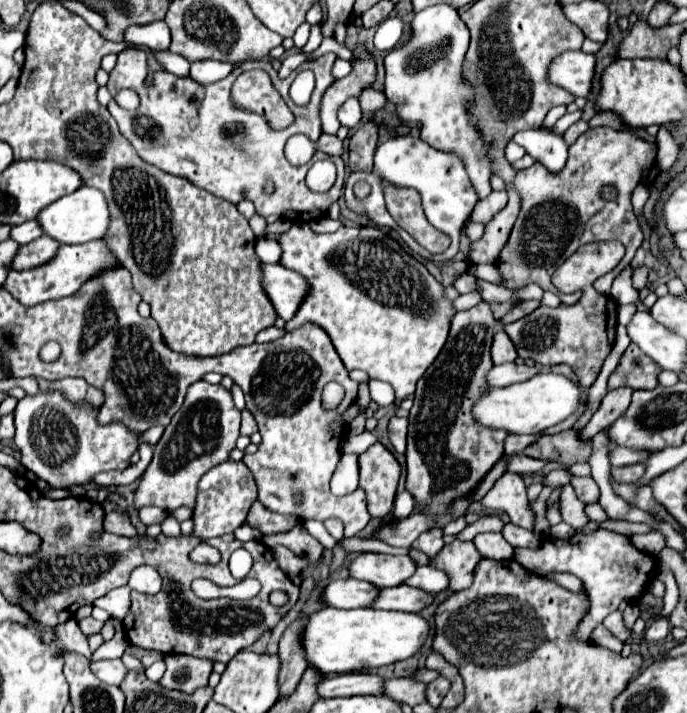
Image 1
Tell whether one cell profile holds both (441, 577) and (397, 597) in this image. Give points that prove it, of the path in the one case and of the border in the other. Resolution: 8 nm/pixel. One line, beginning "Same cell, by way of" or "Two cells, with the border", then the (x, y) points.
Two cells, with the border (406, 583), (410, 586), (421, 588), (426, 592), (437, 593)

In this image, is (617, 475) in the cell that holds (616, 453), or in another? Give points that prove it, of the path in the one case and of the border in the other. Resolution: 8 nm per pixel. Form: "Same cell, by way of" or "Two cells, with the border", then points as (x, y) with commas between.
Two cells, with the border (612, 467), (624, 467), (632, 464), (644, 463)

